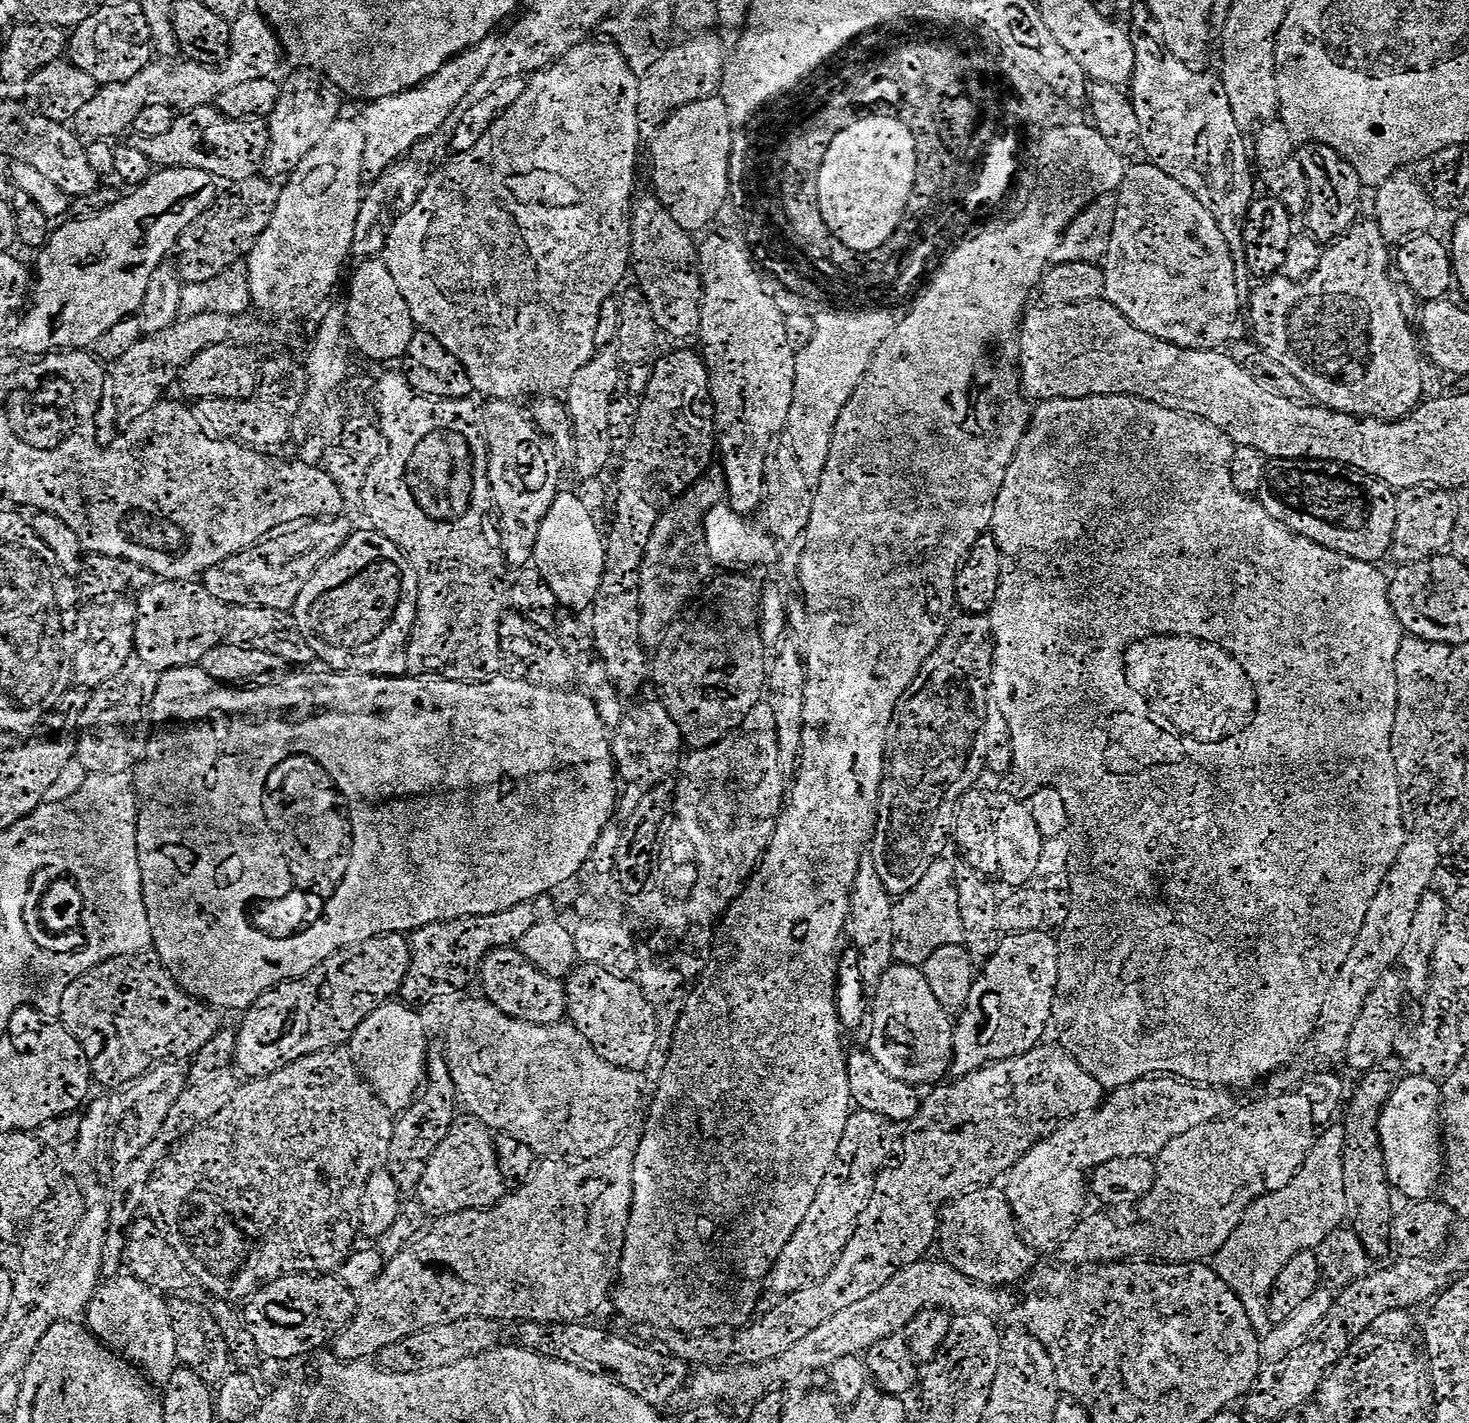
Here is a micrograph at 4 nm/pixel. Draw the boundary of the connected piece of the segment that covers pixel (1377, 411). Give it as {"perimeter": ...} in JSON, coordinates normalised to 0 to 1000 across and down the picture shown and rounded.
{"perimeter":[[[929,153],[921,157],[916,166],[913,166],[912,169],[905,171],[901,174],[900,184],[897,187],[897,190],[894,190],[894,193],[892,193],[892,195],[884,197],[879,197],[877,194],[873,193],[869,193],[861,196],[860,198],[856,199],[858,200],[856,201],[855,206],[852,208],[852,214],[850,216],[849,214],[848,216],[849,221],[850,219],[852,221],[853,235],[852,234],[852,235],[854,237],[854,240],[860,247],[865,249],[865,252],[867,252],[867,254],[875,257],[875,260],[878,260],[878,263],[881,263],[881,266],[884,266],[884,268],[886,268],[886,271],[889,271],[891,279],[897,285],[905,287],[909,290],[919,291],[926,294],[954,295],[960,292],[970,280],[970,254],[968,252],[968,245],[965,241],[965,236],[963,230],[963,234],[961,234],[961,230],[958,228],[958,222],[956,220],[955,215],[953,214],[953,208],[950,206],[950,202],[948,200],[947,195],[945,195],[945,188],[946,191],[946,172],[943,169],[941,162],[937,158],[936,154],[931,153],[931,155],[931,153]]]}

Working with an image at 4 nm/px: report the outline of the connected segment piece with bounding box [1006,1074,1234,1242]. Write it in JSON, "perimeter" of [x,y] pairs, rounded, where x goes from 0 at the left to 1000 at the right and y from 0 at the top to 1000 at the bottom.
{"perimeter":[[[794,755],[788,755],[785,759],[779,758],[759,765],[745,781],[734,784],[732,787],[724,790],[720,796],[715,797],[715,800],[712,800],[709,804],[705,804],[697,814],[685,824],[685,840],[692,855],[692,861],[698,866],[703,863],[717,863],[717,871],[720,873],[724,872],[739,854],[738,848],[740,848],[741,843],[742,844],[742,827],[745,821],[750,819],[750,817],[758,817],[758,814],[789,812],[790,809],[796,805],[796,803],[799,803],[799,800],[805,800],[805,797],[809,794],[821,791],[821,788],[826,788],[831,784],[837,784],[840,779],[839,770],[839,768],[837,765],[811,762],[809,759]]]}

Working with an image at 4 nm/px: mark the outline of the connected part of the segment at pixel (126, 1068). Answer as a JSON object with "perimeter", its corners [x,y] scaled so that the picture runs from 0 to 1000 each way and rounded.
{"perimeter":[[[105,668],[75,673],[60,684],[56,684],[48,690],[42,699],[40,719],[43,720],[50,729],[59,738],[59,743],[61,746],[63,758],[66,762],[71,762],[74,765],[79,765],[81,762],[87,763],[98,756],[106,748],[112,746],[128,746],[140,735],[153,722],[150,709],[134,703],[120,691],[113,682],[110,673]]]}

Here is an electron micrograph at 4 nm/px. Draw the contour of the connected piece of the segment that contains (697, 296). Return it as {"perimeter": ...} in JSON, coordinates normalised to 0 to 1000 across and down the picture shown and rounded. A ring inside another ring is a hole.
{"perimeter":[[[442,136],[442,138],[438,138],[436,140],[436,138],[431,143],[430,147],[430,153],[430,153],[430,178],[430,182],[429,183],[430,188],[431,195],[433,194],[434,198],[434,202],[436,204],[438,207],[442,212],[444,222],[445,222],[446,228],[448,232],[453,237],[453,235],[456,238],[459,238],[460,239],[466,239],[463,240],[467,240],[468,238],[474,237],[477,234],[477,230],[477,212],[479,211],[479,197],[477,194],[476,190],[476,175],[474,169],[472,170],[473,167],[465,162],[463,158],[457,153],[456,149],[455,149],[453,145],[451,143],[450,141],[447,138],[445,136]]]}

